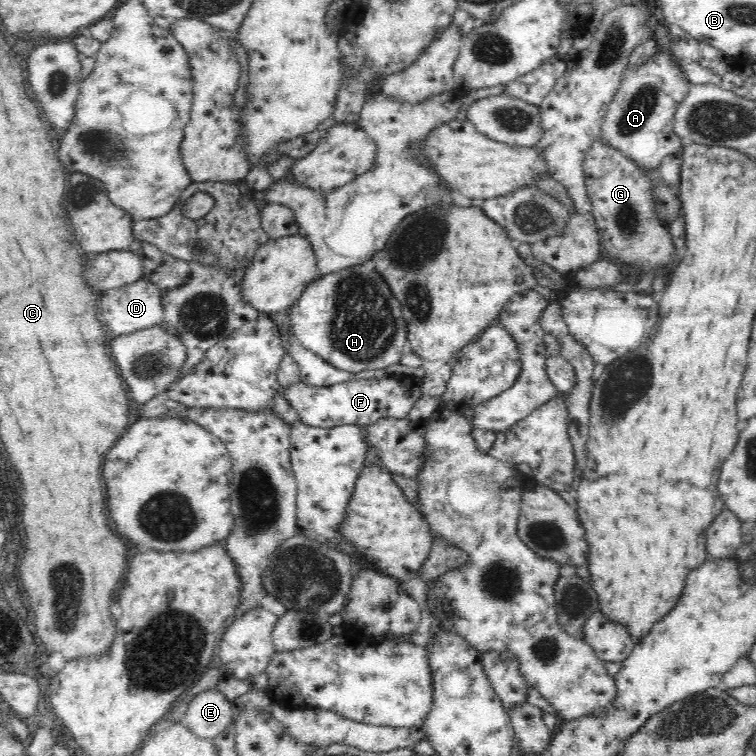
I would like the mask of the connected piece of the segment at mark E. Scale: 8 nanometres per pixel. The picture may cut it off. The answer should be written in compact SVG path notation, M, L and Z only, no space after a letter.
M218 687L199 692L188 704L184 722L195 736L213 739L231 724L232 706Z

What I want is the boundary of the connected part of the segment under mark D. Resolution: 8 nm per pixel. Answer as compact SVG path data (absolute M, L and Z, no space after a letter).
M144 277L133 284L125 287L114 288L113 291L106 291L104 296L100 298L100 314L102 314L102 322L106 324L106 344L110 344L116 336L130 334L145 330L164 326L164 309L162 306L162 294L156 284Z

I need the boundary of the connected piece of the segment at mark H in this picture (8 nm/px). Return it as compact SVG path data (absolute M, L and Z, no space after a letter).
M371 263L318 276L287 314L294 341L346 372L388 368L400 362L407 350L407 323L400 302Z

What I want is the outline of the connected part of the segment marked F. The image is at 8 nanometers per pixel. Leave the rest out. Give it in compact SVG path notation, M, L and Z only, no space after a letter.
M363 376L330 387L314 387L300 382L284 389L284 396L298 413L298 420L311 427L332 428L342 424L367 426L383 418L407 418L422 395L423 377L387 376L378 380Z

